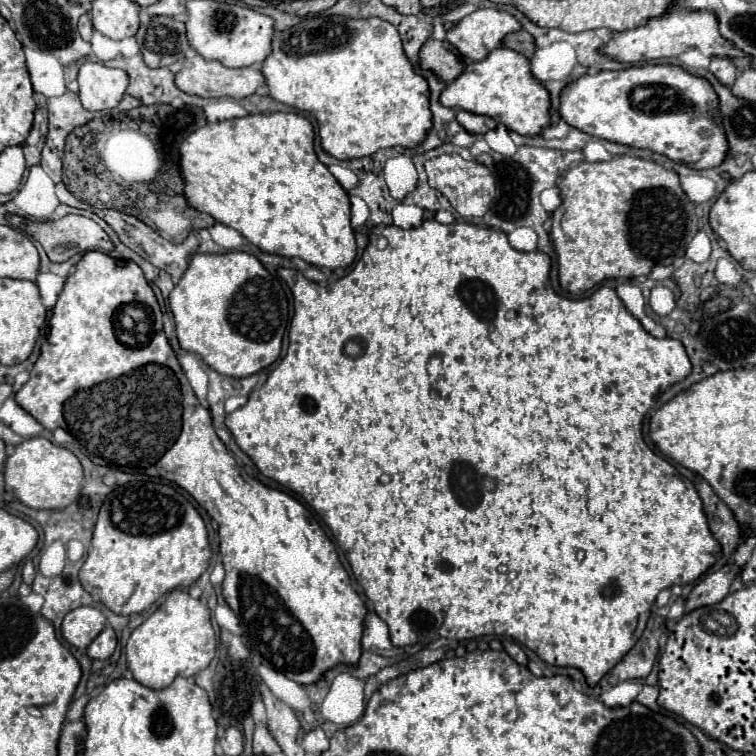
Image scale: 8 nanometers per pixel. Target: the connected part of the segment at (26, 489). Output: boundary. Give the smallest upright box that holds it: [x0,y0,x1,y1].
[3,438,83,510]

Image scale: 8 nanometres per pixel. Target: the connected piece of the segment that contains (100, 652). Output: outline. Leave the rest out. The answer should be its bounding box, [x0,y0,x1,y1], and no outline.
[87,626,117,660]

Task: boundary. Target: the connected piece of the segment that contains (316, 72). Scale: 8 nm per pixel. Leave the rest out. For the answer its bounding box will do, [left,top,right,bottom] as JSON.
[261,16,431,160]

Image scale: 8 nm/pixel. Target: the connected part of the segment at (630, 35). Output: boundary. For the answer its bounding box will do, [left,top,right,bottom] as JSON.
[599,10,745,64]

